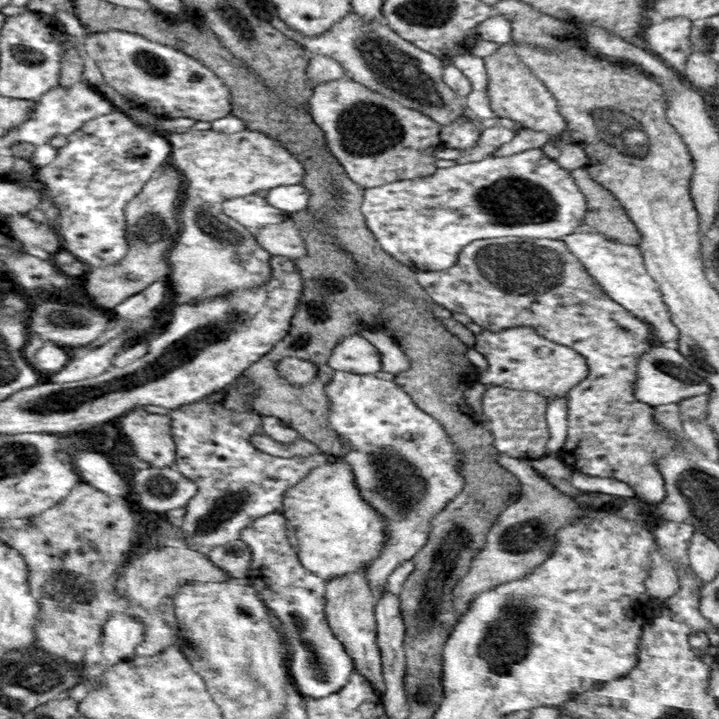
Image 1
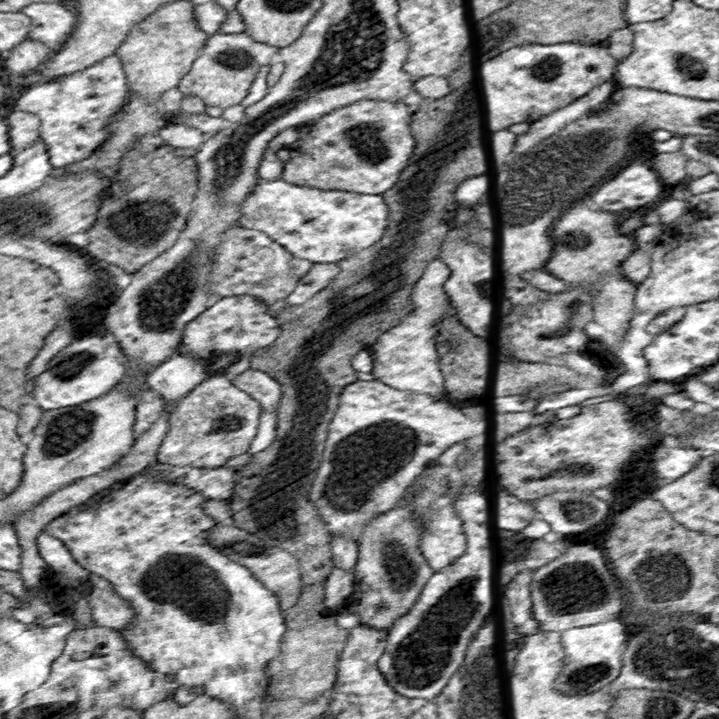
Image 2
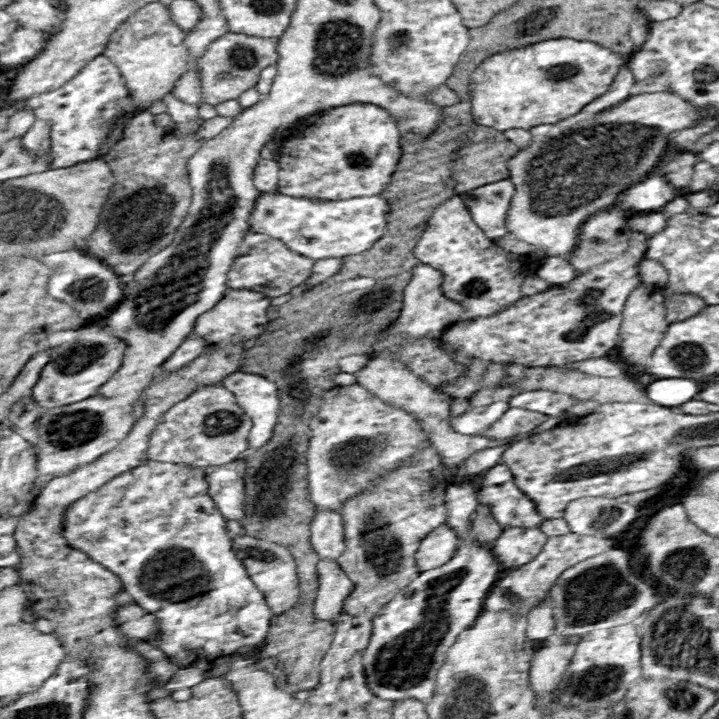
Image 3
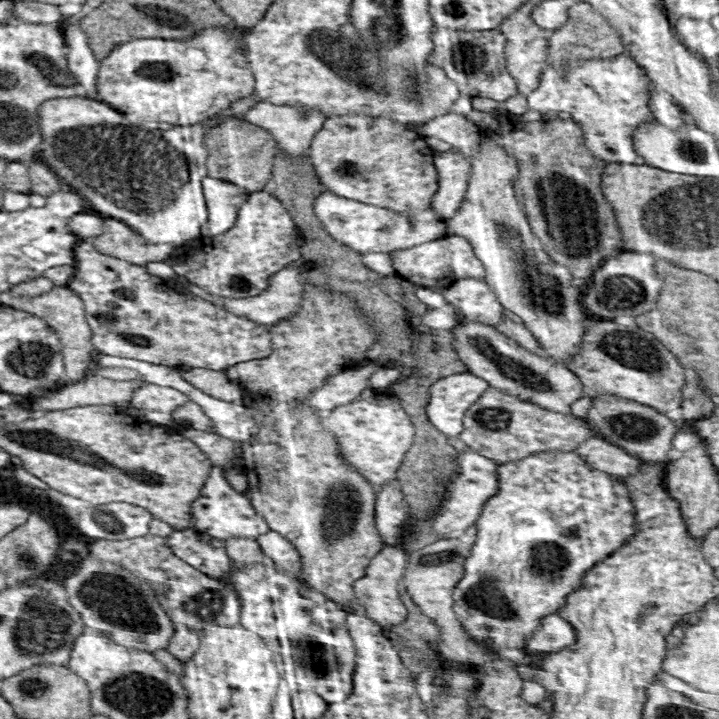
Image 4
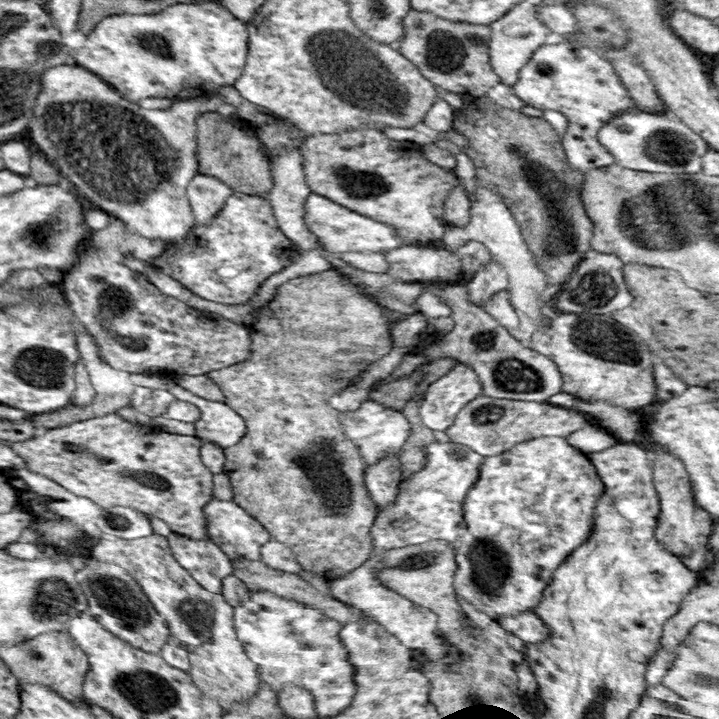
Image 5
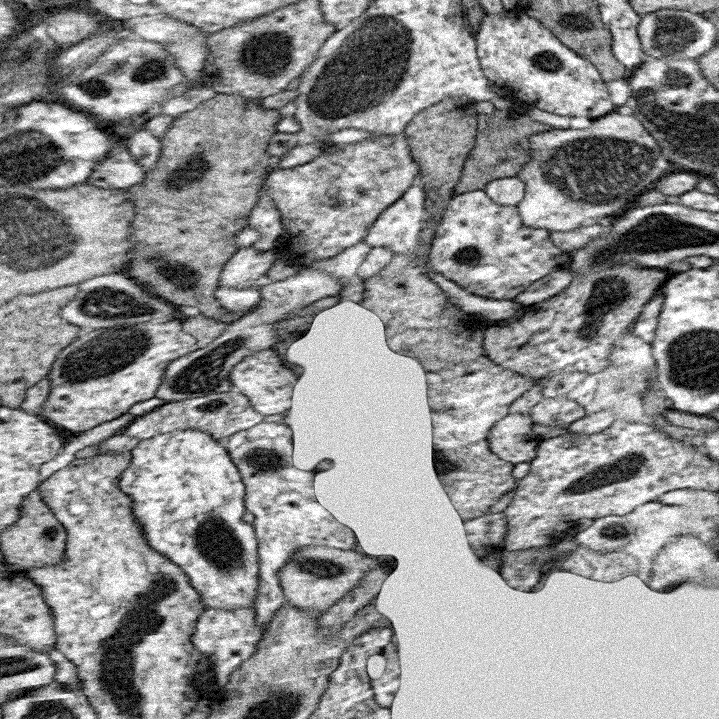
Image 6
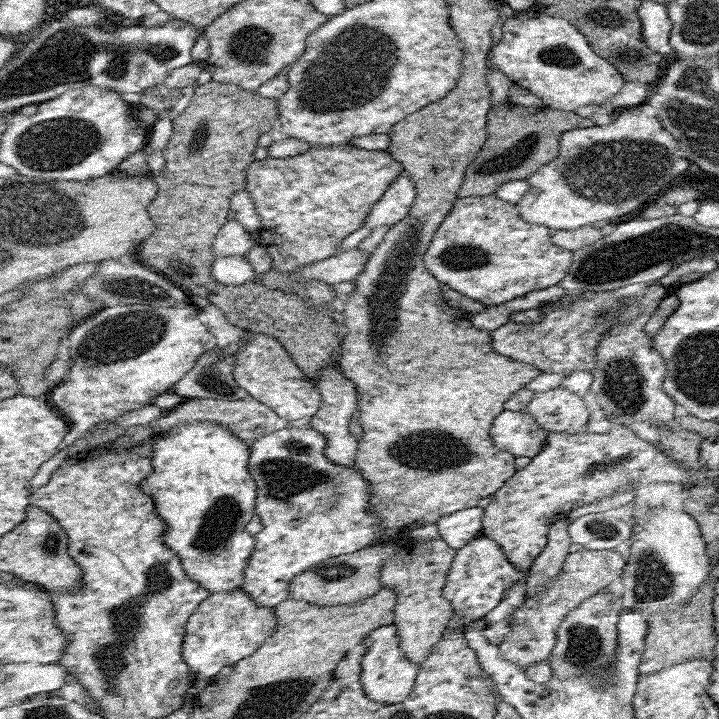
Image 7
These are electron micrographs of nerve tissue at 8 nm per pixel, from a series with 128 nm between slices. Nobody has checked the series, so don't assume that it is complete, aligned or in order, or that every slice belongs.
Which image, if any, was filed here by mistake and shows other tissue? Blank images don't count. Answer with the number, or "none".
none

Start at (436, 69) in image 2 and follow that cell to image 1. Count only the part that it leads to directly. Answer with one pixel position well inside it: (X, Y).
(309, 2)

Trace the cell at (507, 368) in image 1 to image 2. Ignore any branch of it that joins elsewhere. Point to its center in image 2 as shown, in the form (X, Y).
(237, 326)

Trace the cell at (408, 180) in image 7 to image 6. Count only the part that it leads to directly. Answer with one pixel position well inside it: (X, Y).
(401, 228)

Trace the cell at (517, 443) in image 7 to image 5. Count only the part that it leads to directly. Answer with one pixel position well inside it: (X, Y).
(218, 423)

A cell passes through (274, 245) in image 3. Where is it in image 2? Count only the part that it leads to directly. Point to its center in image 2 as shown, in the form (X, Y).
(248, 263)

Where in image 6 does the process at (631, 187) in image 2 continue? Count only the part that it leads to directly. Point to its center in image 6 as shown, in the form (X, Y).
(653, 235)

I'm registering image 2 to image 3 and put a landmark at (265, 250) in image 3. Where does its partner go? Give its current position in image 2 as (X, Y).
(274, 249)

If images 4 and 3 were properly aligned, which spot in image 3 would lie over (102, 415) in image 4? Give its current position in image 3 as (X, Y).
(616, 415)

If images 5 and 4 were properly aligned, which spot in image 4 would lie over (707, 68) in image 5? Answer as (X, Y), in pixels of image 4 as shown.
(712, 63)

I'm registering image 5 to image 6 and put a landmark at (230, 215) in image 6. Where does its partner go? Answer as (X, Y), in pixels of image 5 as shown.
(498, 205)

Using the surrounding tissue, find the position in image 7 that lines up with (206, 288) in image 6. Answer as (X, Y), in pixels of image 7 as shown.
(198, 275)

